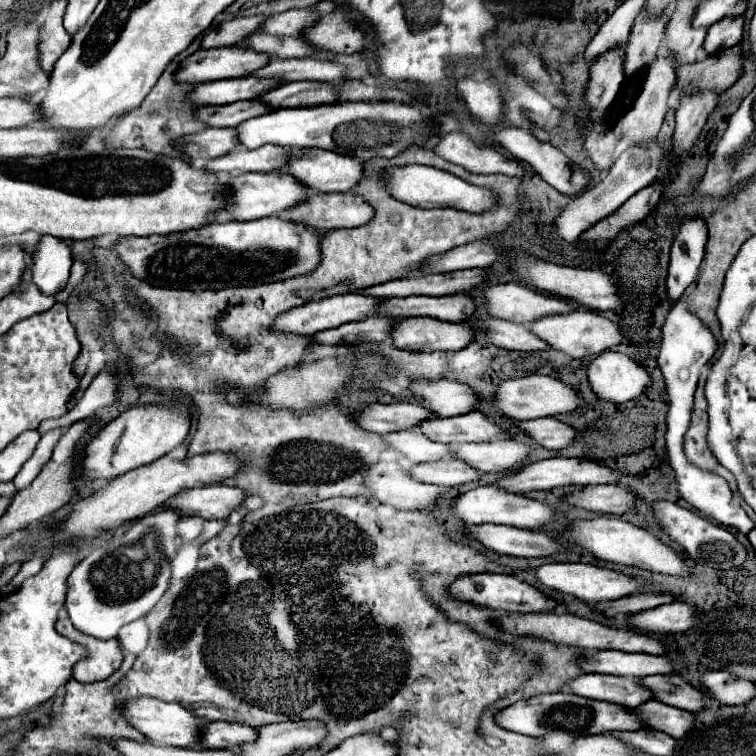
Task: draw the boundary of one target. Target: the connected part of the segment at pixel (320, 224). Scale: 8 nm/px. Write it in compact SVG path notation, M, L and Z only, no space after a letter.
M349 191L349 193L317 193L307 207L295 207L295 211L289 211L287 215L281 215L287 219L295 219L297 223L307 223L309 227L321 229L321 231L331 231L331 229L341 229L341 227L361 227L369 223L375 217L375 209L367 199L361 195Z

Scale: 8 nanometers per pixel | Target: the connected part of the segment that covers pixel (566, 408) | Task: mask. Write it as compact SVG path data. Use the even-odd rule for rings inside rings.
M527 375L521 379L511 379L503 381L497 389L497 401L495 407L511 419L517 421L527 421L527 419L539 419L539 417L553 417L561 413L573 413L581 411L585 407L585 399L579 391L563 383L561 379L555 377L543 377L543 375Z

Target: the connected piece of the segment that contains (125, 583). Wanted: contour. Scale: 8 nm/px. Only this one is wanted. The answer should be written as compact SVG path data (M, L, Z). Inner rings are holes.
M161 507L141 519L135 519L129 531L123 535L121 547L101 555L101 547L91 551L69 575L69 591L65 607L69 611L75 629L95 639L113 639L117 631L147 615L159 597L169 587L171 561L177 553L177 523L179 513L175 509Z

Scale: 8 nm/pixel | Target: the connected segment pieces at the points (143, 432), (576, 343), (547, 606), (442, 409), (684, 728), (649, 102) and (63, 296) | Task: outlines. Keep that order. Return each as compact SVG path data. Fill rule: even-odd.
M143 405L123 411L107 423L85 449L83 475L89 479L115 479L131 469L147 465L185 441L191 425L191 411L185 405Z
M577 309L567 315L549 315L549 317L537 319L535 323L531 323L531 331L535 331L535 335L539 335L543 341L547 341L551 349L563 351L563 353L571 355L573 359L599 355L611 347L621 345L623 337L625 337L617 323L609 321L607 317L601 317L597 311L591 311L591 309L585 309L585 311Z
M477 573L477 575L465 575L459 577L451 585L451 595L473 601L477 605L487 605L491 609L507 611L507 613L543 613L543 611L555 611L559 607L559 601L553 597L547 597L539 589L531 587L529 583L517 579L515 575L495 575L495 573Z
M413 381L413 395L421 397L437 417L467 415L479 409L481 397L469 385L457 381Z
M651 699L649 703L643 703L643 707L637 707L633 711L643 719L643 723L647 723L649 729L659 729L673 739L683 739L695 725L693 713L669 707L657 699Z
M659 53L657 59L651 63L649 73L641 83L641 91L635 95L629 111L623 115L623 137L627 137L631 145L637 145L641 141L653 141L657 137L665 113L669 109L669 95L677 83L677 67L679 63L671 55L663 55L663 53Z
M75 260L72 264L70 277L68 279L65 289L55 295L56 302L66 303L76 285L78 285L83 280L87 271L88 264L86 262L81 260Z

